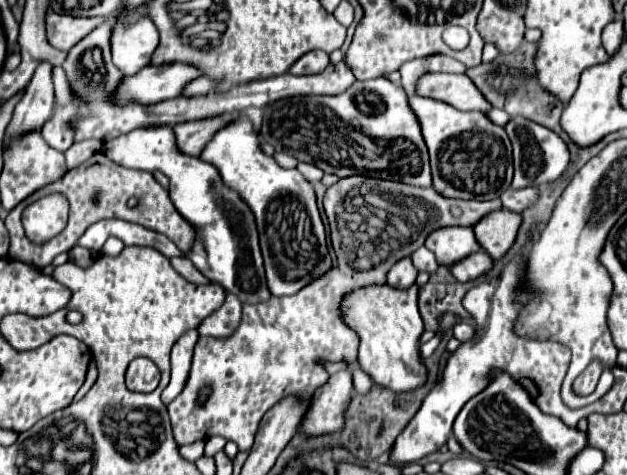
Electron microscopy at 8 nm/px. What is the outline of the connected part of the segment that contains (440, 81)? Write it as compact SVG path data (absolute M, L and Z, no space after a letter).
M428 73L418 81L418 95L446 101L460 111L480 111L488 113L492 105L482 97L480 89L472 83L468 75L448 75L448 73Z

